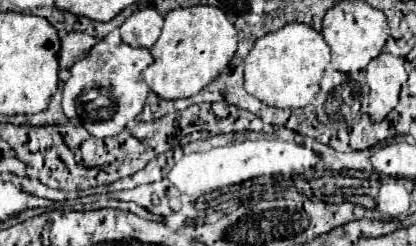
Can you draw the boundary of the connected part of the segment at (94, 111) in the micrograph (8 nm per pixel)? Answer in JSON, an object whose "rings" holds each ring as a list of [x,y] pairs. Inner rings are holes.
{"rings":[[[101,40],[97,42],[89,54],[75,62],[71,68],[69,68],[69,80],[65,82],[65,88],[63,88],[63,114],[67,116],[69,122],[77,124],[77,126],[83,126],[91,136],[95,138],[107,138],[107,136],[117,136],[119,132],[123,132],[123,128],[127,126],[127,122],[135,120],[137,114],[143,110],[145,106],[145,100],[147,100],[147,94],[149,94],[149,86],[141,80],[141,72],[153,62],[151,54],[147,48],[135,48],[135,46],[129,46],[129,44],[109,44],[107,40]]]}

